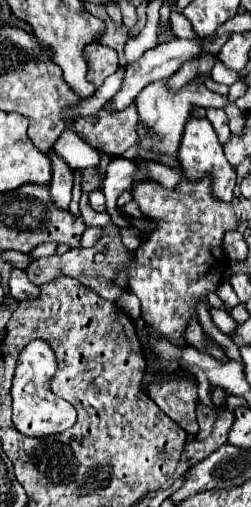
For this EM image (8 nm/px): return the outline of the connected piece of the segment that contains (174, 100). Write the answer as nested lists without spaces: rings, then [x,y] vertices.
[[[160,80],[160,82],[152,82],[148,84],[138,96],[136,96],[136,106],[138,106],[138,114],[140,114],[140,120],[142,120],[142,126],[146,126],[150,130],[150,136],[144,134],[144,130],[140,130],[142,134],[142,140],[140,140],[140,146],[144,148],[136,158],[142,158],[142,160],[152,160],[148,156],[148,148],[152,148],[152,152],[158,152],[158,154],[170,154],[170,156],[176,156],[176,150],[178,150],[178,144],[180,144],[180,138],[182,138],[182,130],[184,130],[184,124],[188,122],[190,118],[190,110],[196,108],[196,106],[204,106],[204,108],[224,108],[228,104],[228,96],[222,96],[222,94],[214,94],[210,92],[202,82],[194,82],[194,86],[186,86],[186,90],[180,90],[176,94],[170,94],[166,90],[166,82]]]

